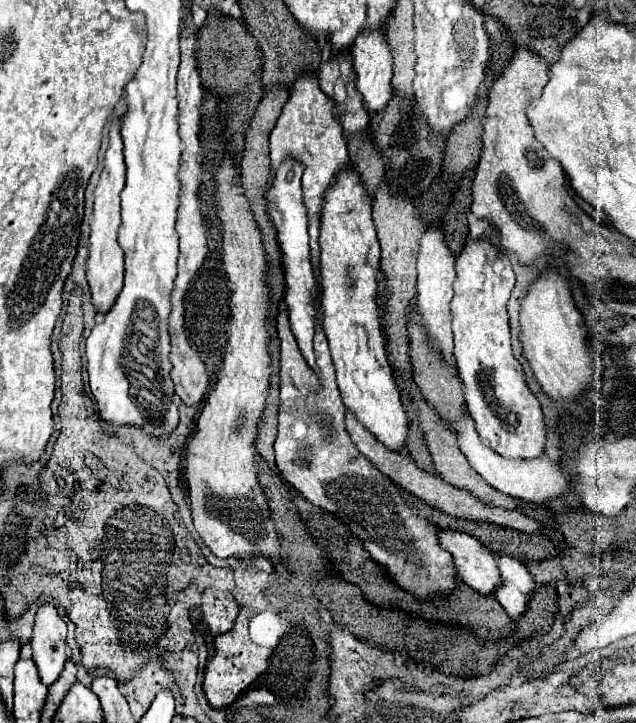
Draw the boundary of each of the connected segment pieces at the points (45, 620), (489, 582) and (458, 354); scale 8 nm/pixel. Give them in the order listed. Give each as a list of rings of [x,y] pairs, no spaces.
[[[52,602],[40,604],[36,612],[34,636],[30,640],[32,658],[38,666],[40,678],[46,686],[50,686],[62,672],[66,654],[66,622],[62,620],[58,608]]]
[[[438,530],[438,540],[440,540],[442,548],[452,554],[454,568],[458,572],[458,580],[462,580],[464,584],[468,584],[470,588],[474,588],[480,594],[488,596],[494,592],[494,586],[498,586],[498,568],[494,566],[494,556],[490,554],[490,550],[486,550],[474,536],[456,532],[456,530]]]
[[[468,238],[466,248],[456,260],[456,282],[452,298],[452,332],[454,332],[454,358],[468,412],[474,416],[476,430],[490,444],[492,450],[506,458],[538,458],[544,452],[544,416],[536,396],[526,384],[524,370],[512,350],[512,334],[508,324],[508,300],[514,288],[514,272],[506,254],[490,246],[486,240]]]

